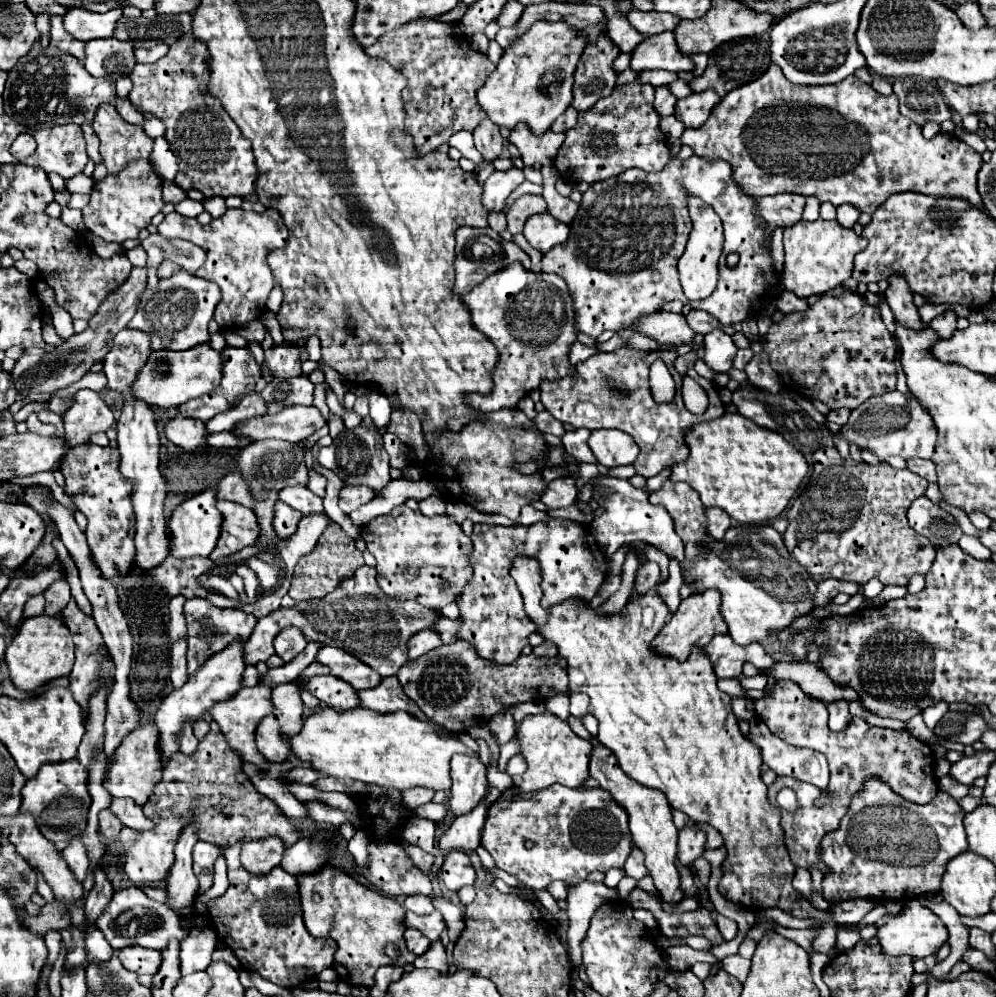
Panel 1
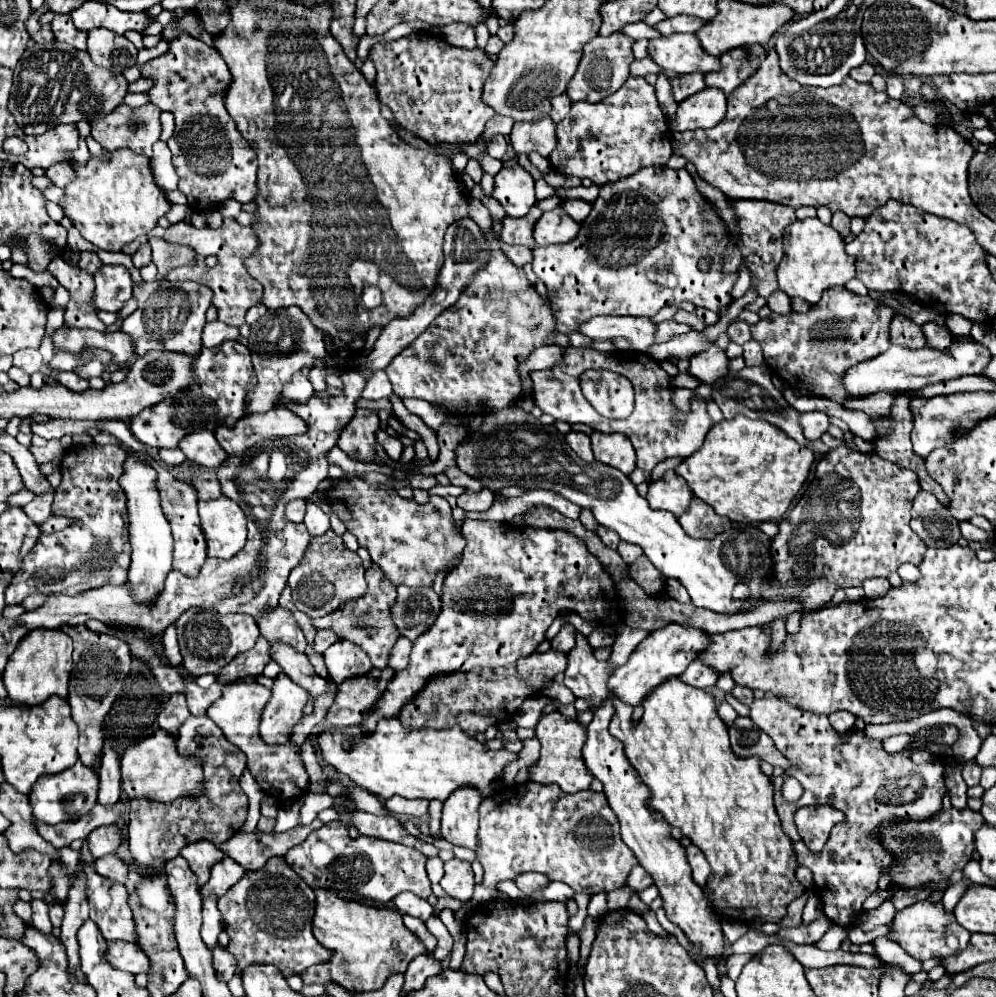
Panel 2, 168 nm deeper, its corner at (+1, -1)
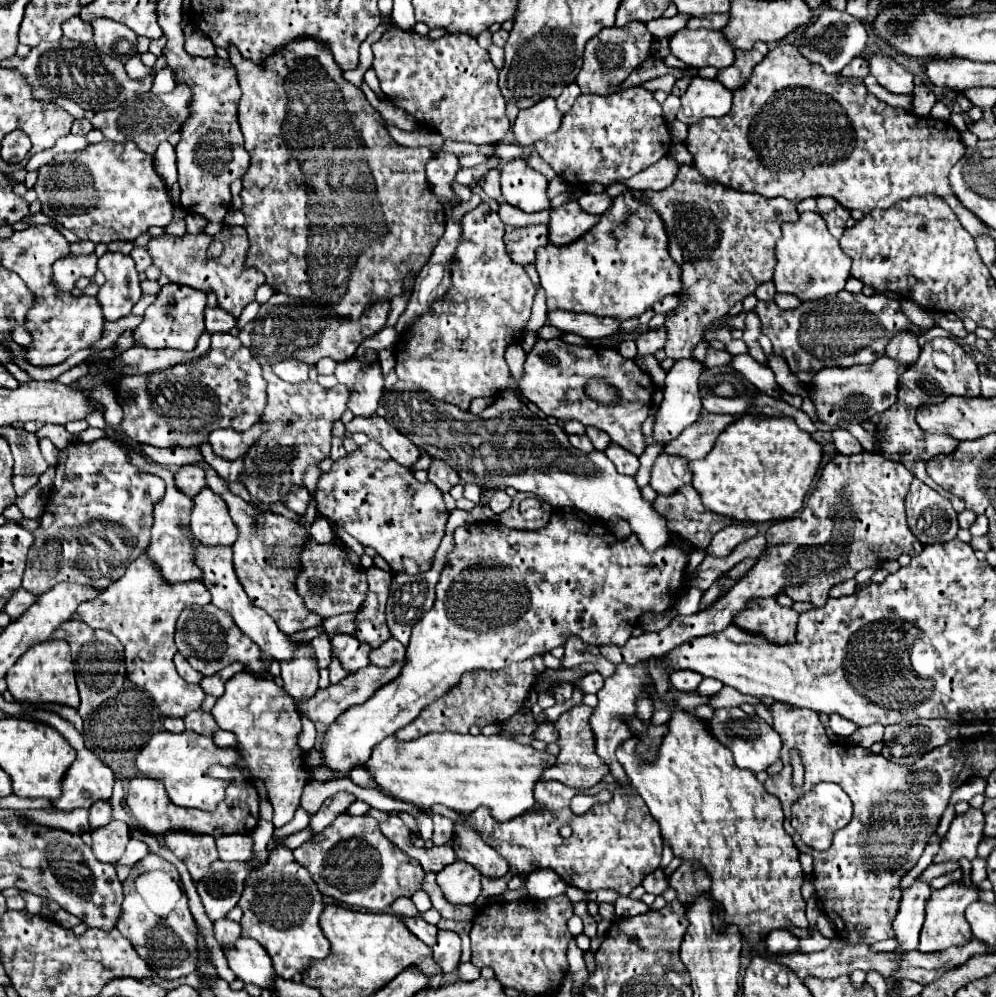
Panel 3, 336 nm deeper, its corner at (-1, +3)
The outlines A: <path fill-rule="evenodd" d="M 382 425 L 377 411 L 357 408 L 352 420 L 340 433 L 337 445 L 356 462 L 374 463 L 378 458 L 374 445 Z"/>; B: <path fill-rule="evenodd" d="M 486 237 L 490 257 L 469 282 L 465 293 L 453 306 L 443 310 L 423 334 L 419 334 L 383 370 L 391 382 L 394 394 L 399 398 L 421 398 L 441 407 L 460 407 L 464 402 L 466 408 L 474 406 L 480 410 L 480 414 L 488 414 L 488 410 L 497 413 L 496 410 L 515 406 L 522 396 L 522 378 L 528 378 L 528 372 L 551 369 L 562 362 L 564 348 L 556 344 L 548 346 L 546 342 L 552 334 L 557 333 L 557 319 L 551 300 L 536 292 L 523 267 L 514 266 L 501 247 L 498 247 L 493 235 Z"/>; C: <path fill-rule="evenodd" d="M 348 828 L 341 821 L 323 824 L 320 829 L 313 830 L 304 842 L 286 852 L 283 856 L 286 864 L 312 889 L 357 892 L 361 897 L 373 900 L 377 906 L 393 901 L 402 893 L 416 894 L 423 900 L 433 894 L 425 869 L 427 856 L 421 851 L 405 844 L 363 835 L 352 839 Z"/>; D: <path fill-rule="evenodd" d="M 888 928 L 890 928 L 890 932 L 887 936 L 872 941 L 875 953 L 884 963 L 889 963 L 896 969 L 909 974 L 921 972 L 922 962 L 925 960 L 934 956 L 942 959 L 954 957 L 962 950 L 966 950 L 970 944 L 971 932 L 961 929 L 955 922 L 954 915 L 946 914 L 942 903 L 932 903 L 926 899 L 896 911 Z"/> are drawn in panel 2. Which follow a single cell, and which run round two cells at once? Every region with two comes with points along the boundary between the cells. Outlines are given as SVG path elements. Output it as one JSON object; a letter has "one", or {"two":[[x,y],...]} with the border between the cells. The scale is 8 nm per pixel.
{"A":"one","B":{"two":[[547,345],[540,345],[536,348],[519,367],[521,378]]},"C":"one","D":{"two":[[887,936],[890,940],[895,941],[911,957],[922,961]]}}

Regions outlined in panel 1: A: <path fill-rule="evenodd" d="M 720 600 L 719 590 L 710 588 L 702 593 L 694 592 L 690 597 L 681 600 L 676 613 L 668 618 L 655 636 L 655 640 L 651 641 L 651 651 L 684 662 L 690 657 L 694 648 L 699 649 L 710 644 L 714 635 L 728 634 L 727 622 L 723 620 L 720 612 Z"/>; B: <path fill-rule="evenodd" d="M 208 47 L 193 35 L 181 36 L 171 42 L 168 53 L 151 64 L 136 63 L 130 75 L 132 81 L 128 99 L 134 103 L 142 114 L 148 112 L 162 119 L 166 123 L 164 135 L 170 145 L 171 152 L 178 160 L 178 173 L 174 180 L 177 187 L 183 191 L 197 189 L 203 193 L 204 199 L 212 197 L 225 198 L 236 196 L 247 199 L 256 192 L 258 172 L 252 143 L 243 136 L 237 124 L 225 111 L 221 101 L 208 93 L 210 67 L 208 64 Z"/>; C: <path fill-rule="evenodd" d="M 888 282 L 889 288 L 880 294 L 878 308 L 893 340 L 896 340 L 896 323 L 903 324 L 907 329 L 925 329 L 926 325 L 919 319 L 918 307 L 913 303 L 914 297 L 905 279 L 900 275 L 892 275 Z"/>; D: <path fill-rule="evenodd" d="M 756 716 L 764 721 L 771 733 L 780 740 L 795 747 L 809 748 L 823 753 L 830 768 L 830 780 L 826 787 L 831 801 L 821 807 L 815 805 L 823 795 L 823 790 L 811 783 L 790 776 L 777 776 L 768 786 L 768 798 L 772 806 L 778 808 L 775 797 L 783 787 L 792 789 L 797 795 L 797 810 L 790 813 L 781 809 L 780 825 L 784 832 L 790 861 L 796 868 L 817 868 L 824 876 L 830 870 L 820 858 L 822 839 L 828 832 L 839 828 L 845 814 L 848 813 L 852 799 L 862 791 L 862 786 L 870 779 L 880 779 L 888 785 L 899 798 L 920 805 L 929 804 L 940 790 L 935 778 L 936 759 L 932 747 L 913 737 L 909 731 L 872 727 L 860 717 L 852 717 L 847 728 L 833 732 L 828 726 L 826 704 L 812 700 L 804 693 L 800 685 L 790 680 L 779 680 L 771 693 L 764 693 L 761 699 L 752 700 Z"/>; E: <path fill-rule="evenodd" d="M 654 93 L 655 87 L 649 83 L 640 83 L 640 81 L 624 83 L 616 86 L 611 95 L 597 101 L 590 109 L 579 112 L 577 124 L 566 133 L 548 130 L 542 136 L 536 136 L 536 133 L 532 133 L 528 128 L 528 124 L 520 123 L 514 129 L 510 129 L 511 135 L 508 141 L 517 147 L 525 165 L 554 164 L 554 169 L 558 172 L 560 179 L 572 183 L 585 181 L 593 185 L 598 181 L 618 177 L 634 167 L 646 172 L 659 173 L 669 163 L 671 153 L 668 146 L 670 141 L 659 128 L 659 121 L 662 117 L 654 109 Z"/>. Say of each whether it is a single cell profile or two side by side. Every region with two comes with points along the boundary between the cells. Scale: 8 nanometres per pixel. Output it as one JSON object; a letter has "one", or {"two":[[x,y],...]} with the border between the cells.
{"A":"one","B":"one","C":{"two":[[884,294],[885,303],[892,312],[896,322]]},"D":"one","E":{"two":[[565,133],[564,139],[554,157],[554,163]]}}

